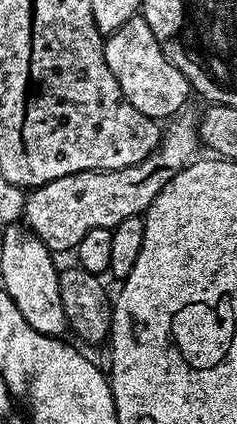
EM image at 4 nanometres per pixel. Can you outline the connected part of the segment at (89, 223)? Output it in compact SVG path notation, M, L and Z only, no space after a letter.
M172 118L162 128L157 149L153 153L149 153L149 157L145 157L145 161L141 161L137 165L129 165L125 169L116 171L82 171L69 177L57 177L57 181L49 181L45 185L34 188L26 196L21 218L27 231L40 239L52 253L74 252L79 246L81 237L85 237L85 233L89 233L89 229L113 228L121 221L125 221L125 217L143 215L147 206L157 197L157 193L161 193L161 189L165 189L165 185L169 185L171 178L183 166L196 158L195 150L200 150L201 144L196 120L183 118Z

